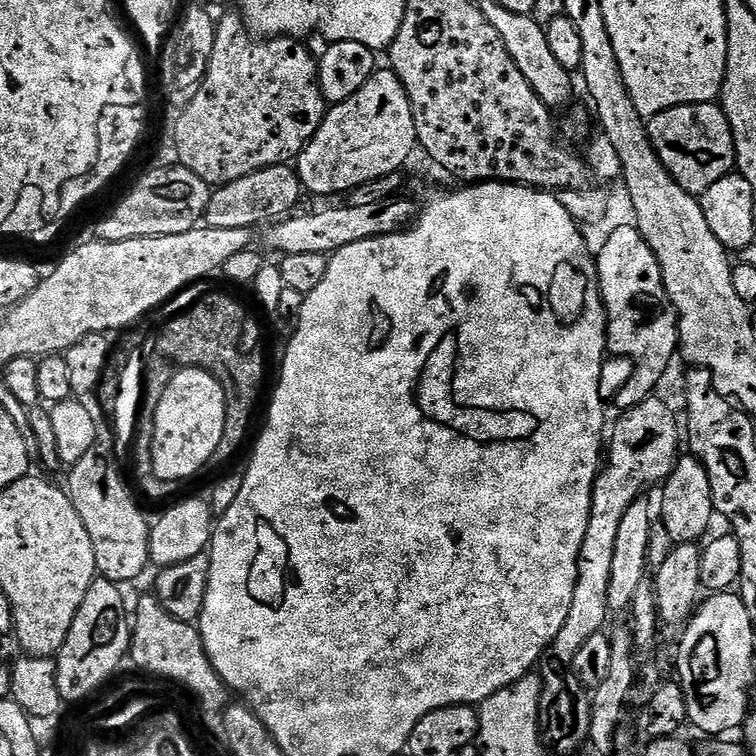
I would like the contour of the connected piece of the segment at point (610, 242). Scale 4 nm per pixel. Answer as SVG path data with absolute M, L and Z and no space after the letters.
M631 223L616 228L604 240L600 252L595 257L600 293L604 299L604 309L608 315L608 350L614 357L621 356L624 360L632 360L636 373L625 382L616 396L616 404L620 410L638 406L655 393L658 378L666 374L666 366L677 359L680 347L680 319L676 313L674 302L670 302L670 294L666 294L666 282L662 278L662 266L658 266L658 258L654 250L642 238L642 234Z

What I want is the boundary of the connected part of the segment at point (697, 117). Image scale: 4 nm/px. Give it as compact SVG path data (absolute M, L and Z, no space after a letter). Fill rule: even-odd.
M719 103L675 104L672 108L657 111L655 115L653 120L647 121L648 136L658 158L682 190L699 198L714 186L714 182L736 168L736 147L730 122Z

